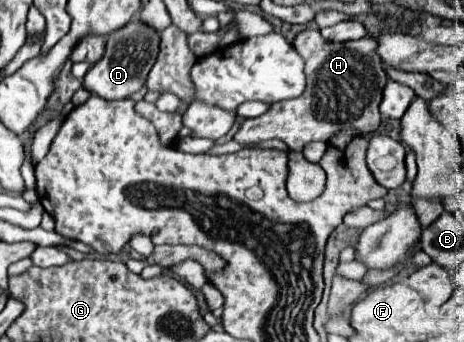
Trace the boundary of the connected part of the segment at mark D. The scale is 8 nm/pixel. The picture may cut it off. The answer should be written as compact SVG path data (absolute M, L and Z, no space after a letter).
M135 18L131 24L127 24L125 28L117 30L117 32L113 32L107 38L105 54L85 74L83 88L87 92L99 96L99 98L105 98L105 100L131 98L139 88L143 88L143 84L147 80L147 72L155 64L157 52L159 52L159 34L155 30L151 30L149 26L141 24L139 18Z

